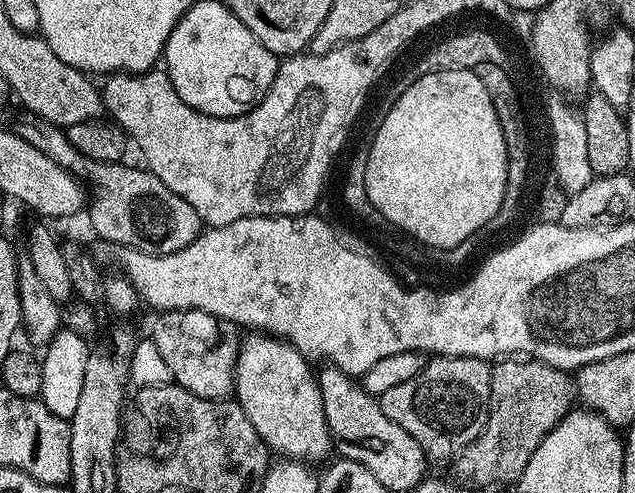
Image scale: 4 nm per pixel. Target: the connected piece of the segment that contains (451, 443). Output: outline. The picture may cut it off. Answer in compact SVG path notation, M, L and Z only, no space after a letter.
M443 355L427 362L412 381L395 385L380 396L384 413L404 433L412 433L424 449L427 460L453 460L471 443L480 437L490 416L490 373L492 367L487 360L472 357Z

